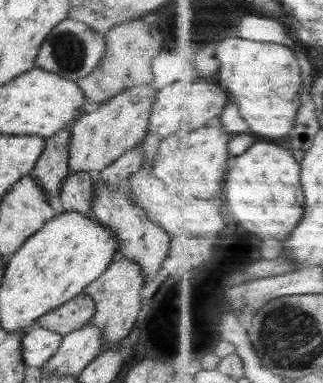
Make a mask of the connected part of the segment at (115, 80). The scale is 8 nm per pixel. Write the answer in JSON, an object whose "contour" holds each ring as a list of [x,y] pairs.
{"contour":[[[133,18],[131,21],[109,28],[103,38],[105,38],[105,55],[100,65],[89,72],[85,79],[76,81],[77,86],[83,91],[84,98],[99,105],[133,87],[153,86],[152,60],[162,50],[161,31],[157,23],[147,23],[143,18]]]}

